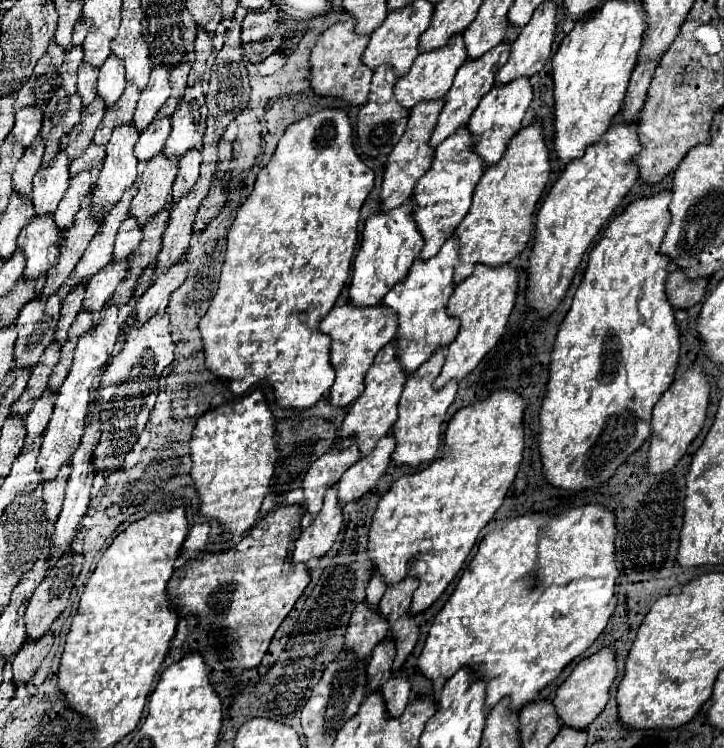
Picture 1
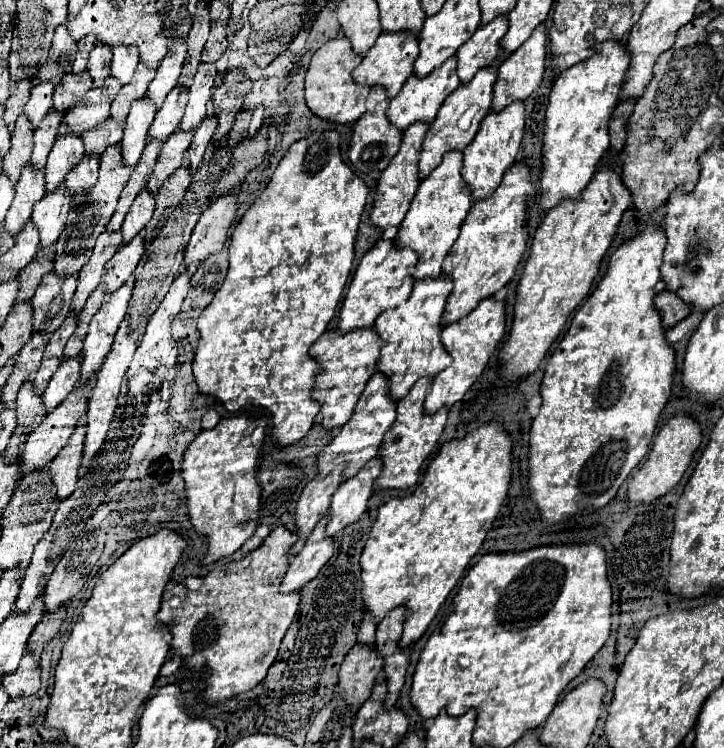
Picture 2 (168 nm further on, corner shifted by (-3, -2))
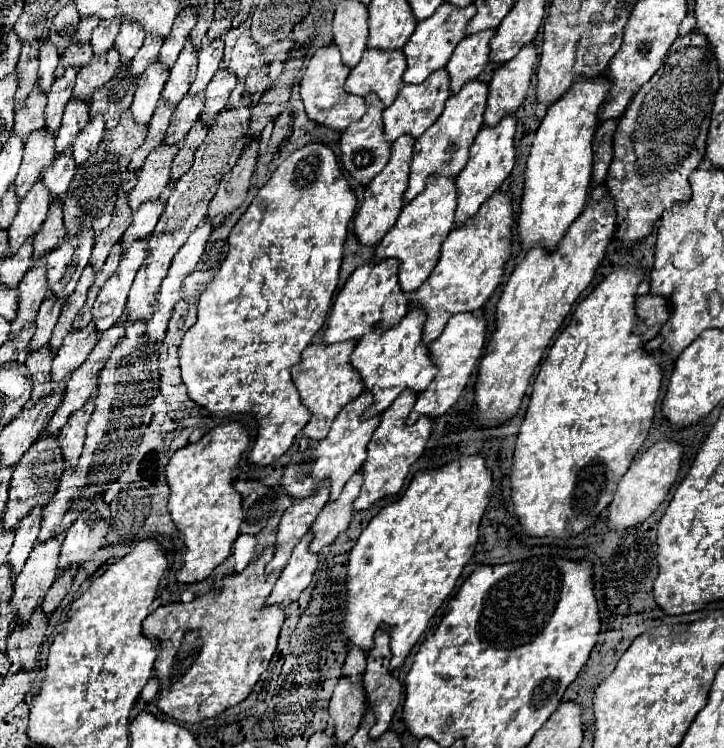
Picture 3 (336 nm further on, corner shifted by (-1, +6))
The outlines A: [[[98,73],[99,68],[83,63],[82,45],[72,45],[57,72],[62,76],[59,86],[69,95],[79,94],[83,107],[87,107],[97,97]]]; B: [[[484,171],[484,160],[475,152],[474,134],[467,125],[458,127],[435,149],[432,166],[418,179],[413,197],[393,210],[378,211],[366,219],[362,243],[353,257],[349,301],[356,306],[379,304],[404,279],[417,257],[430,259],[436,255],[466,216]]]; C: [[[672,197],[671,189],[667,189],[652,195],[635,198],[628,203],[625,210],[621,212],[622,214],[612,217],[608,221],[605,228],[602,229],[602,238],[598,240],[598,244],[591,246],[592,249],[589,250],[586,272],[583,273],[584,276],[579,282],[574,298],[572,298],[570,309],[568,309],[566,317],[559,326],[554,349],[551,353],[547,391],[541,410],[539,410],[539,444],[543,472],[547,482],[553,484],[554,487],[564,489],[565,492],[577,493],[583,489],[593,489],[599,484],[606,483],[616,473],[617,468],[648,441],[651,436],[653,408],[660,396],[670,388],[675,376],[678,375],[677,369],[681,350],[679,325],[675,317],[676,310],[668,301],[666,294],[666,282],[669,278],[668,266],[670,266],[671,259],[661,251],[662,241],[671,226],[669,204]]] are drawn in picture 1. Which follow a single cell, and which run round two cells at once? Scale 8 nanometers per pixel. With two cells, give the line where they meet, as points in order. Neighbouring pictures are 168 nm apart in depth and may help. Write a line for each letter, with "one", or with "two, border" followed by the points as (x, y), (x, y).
A: two, border (82, 62), (76, 73), (77, 92)
B: two, border (413, 197), (413, 220), (424, 242), (418, 254), (419, 256)
C: one

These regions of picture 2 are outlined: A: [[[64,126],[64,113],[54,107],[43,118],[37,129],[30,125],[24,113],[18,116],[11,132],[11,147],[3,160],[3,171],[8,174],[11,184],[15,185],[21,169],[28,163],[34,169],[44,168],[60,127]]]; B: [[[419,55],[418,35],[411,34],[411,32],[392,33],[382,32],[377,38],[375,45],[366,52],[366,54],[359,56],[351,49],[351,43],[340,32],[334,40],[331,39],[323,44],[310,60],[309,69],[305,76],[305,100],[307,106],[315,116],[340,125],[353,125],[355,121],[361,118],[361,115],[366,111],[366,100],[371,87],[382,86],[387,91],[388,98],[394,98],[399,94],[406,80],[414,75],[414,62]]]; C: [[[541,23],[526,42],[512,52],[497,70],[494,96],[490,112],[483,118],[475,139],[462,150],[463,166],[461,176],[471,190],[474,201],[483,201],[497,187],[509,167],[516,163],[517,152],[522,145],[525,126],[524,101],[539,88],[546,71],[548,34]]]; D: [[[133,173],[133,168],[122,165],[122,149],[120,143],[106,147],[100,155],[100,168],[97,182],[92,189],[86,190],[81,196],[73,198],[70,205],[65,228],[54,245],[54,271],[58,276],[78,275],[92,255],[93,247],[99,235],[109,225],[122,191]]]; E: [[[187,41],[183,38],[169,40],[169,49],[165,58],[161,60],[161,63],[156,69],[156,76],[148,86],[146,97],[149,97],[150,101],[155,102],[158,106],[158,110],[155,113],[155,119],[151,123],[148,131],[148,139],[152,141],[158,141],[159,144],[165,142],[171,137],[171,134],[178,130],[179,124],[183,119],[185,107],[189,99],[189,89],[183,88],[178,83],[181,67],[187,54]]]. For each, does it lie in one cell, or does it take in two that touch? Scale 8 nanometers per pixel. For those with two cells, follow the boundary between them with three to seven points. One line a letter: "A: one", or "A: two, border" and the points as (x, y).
A: two, border (34, 129), (33, 148), (29, 155), (30, 162)
B: two, border (362, 57), (352, 70), (351, 76), (356, 83), (364, 84), (370, 88)
C: two, border (523, 102), (519, 100), (513, 101), (499, 111), (490, 111)
D: one
E: two, border (178, 83), (164, 98), (159, 107)

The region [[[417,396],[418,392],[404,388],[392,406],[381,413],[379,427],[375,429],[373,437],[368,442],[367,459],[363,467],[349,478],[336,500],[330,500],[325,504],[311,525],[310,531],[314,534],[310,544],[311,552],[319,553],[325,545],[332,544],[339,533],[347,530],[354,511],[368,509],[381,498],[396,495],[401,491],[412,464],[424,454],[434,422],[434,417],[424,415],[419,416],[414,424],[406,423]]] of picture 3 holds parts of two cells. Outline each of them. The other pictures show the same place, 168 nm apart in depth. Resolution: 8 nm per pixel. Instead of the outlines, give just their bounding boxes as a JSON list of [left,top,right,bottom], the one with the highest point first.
[[353,388,433,511],[310,472,363,553]]

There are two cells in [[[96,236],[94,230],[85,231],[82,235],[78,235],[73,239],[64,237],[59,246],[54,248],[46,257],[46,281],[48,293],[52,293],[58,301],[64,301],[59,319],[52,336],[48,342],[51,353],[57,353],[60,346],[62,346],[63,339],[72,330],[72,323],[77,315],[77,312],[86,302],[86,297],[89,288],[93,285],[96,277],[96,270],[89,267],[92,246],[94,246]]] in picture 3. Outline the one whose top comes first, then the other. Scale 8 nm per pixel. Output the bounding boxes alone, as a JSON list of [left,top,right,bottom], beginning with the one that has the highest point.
[[46,230,94,301],[48,265,96,353]]

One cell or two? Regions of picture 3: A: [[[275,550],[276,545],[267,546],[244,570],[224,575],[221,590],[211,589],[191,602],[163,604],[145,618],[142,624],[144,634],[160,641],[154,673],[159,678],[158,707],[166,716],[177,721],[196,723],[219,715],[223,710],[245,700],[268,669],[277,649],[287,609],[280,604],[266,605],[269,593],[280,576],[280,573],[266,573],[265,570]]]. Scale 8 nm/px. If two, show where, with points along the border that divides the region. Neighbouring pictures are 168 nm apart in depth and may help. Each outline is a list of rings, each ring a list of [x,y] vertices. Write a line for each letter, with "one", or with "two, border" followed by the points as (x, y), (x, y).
A: one

